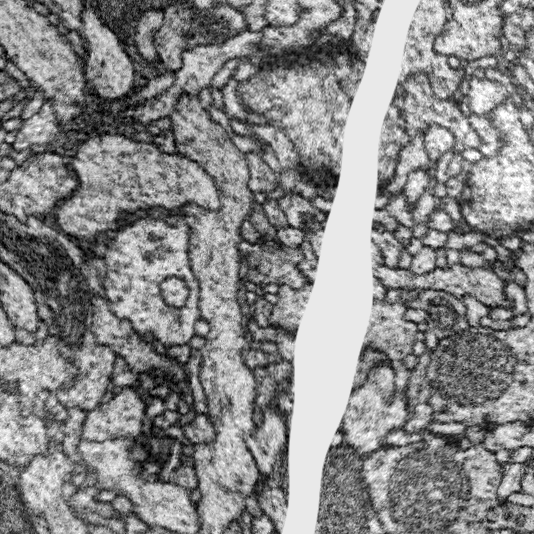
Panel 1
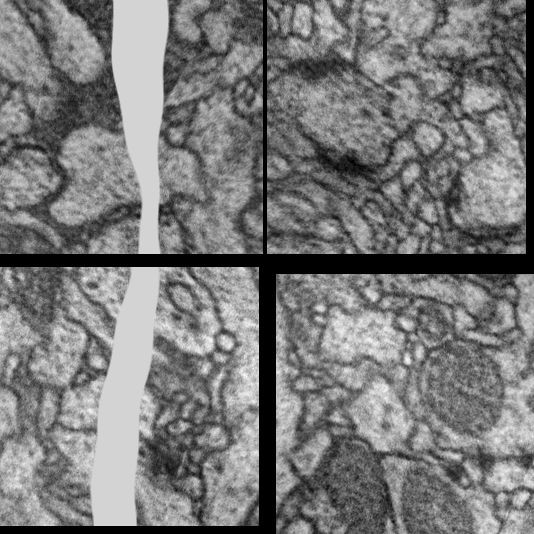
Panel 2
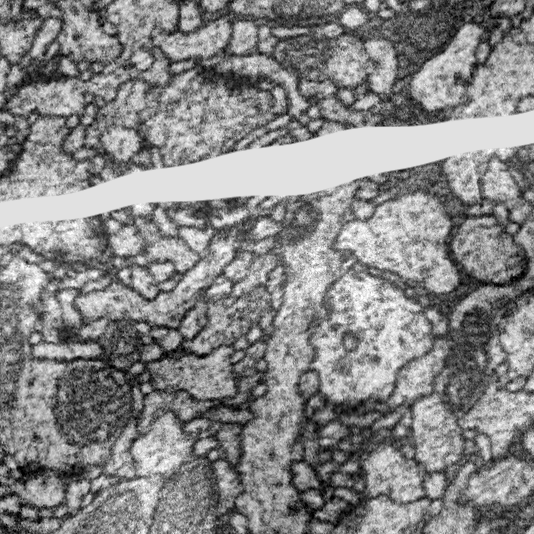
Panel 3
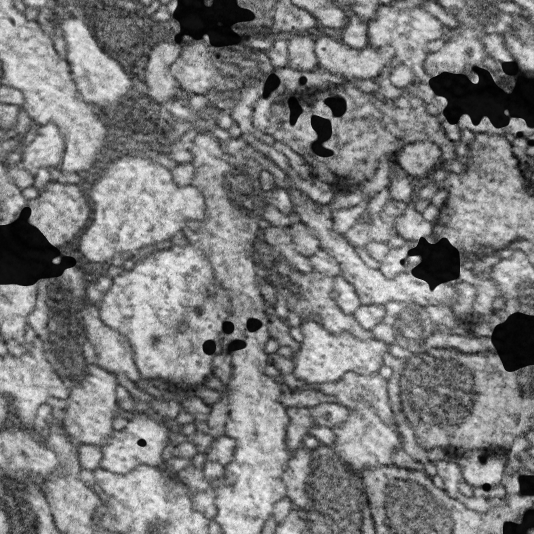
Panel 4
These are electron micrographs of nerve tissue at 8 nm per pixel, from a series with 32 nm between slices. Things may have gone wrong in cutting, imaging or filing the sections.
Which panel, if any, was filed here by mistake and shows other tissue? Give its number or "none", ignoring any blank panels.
none

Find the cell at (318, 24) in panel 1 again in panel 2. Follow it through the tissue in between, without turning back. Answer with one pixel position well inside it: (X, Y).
(328, 28)

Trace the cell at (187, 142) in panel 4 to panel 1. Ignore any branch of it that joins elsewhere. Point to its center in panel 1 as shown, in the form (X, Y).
(158, 127)

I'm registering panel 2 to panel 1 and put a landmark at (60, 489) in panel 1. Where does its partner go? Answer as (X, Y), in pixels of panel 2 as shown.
(33, 478)

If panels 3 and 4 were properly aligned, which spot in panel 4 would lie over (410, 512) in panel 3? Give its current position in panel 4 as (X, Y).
(113, 483)

